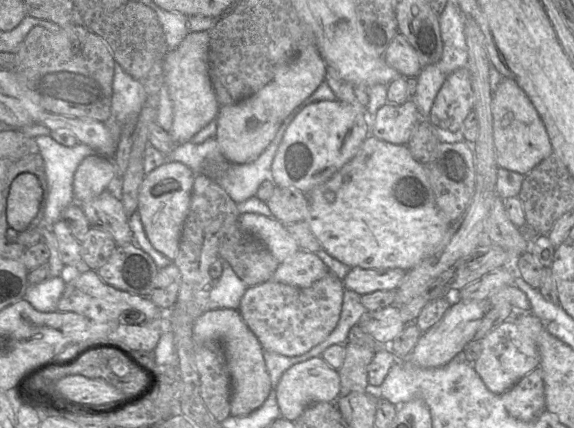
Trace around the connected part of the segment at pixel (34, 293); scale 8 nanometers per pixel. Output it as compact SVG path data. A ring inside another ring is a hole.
M59 276L47 277L40 283L29 284L23 299L40 312L57 311L64 286L65 283Z

